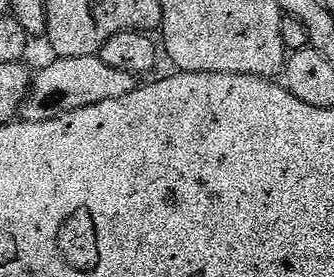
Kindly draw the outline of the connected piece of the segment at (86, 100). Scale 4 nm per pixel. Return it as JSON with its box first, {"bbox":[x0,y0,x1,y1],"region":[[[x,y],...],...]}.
{"bbox":[21,55,137,122],"region":[[[98,55],[68,59],[55,57],[52,60],[48,67],[34,72],[27,99],[21,108],[22,118],[26,122],[53,121],[53,117],[73,113],[73,109],[85,109],[85,105],[97,105],[101,101],[114,101],[116,97],[125,97],[125,93],[133,93],[137,86],[136,75],[125,73],[122,69],[112,69],[105,65],[105,61],[101,61]]]}

